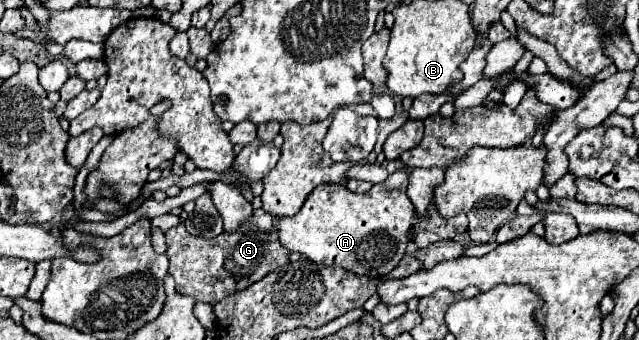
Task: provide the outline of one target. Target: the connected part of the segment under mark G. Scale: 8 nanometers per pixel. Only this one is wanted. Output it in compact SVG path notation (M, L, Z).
M254 210L248 222L238 230L230 234L222 232L220 236L210 240L192 238L192 234L188 234L182 224L170 228L164 236L168 246L166 256L170 260L168 272L174 276L178 292L206 304L216 304L224 296L252 286L272 270L284 266L290 256L290 252L278 242L274 218L264 210Z

